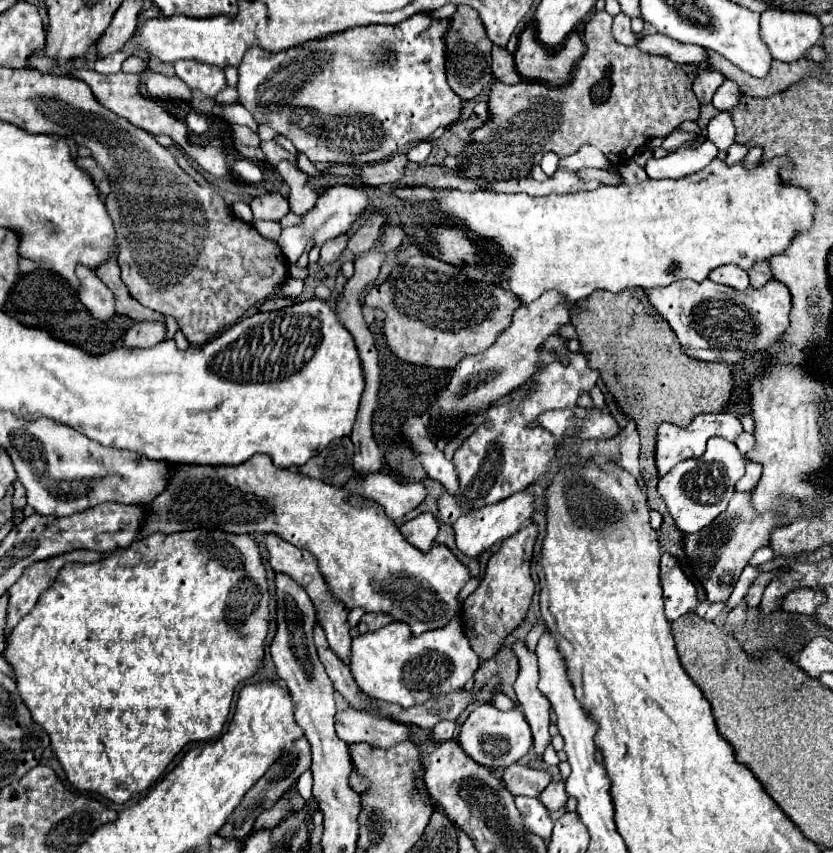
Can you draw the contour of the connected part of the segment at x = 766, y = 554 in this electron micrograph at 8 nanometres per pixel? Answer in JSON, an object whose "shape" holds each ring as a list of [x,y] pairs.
{"shape":[[[769,546],[758,549],[749,561],[749,565],[758,566],[767,561],[772,560],[774,557],[774,551]]]}

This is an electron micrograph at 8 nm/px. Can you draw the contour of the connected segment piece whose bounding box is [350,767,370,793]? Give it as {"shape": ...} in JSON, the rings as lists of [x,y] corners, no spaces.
{"shape":[[[352,767],[352,775],[350,775],[350,789],[354,789],[356,793],[364,793],[368,787],[370,787],[370,785],[368,785],[368,781],[366,781],[364,777],[360,777],[360,775],[358,775],[356,767]]]}

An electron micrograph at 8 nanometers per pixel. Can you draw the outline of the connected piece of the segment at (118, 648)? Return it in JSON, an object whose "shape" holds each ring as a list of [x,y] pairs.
{"shape":[[[194,529],[182,533],[154,533],[142,541],[134,541],[128,549],[116,549],[106,561],[90,565],[72,565],[64,567],[54,581],[54,585],[40,595],[34,611],[30,611],[12,631],[4,657],[16,669],[18,691],[32,711],[32,719],[42,725],[54,749],[54,755],[62,763],[68,781],[80,791],[92,791],[108,797],[114,803],[128,801],[134,793],[148,789],[164,773],[170,761],[194,741],[206,741],[220,735],[234,689],[240,681],[256,675],[258,667],[264,661],[264,643],[270,623],[270,587],[268,573],[262,565],[262,553],[252,535],[232,535],[220,529]]]}

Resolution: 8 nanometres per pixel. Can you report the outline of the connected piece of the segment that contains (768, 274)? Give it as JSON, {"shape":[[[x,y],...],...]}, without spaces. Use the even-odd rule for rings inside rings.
{"shape":[[[758,261],[748,269],[748,277],[750,277],[750,285],[754,287],[762,287],[764,283],[768,283],[772,279],[772,271],[768,261]]]}

